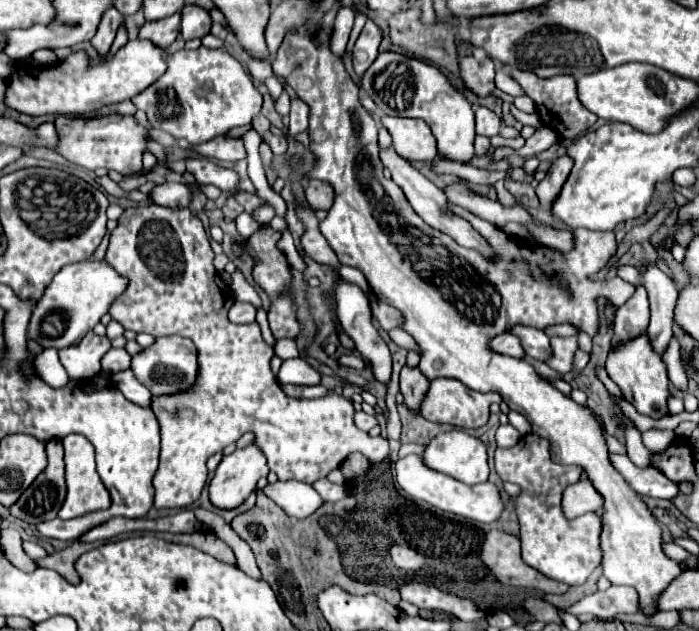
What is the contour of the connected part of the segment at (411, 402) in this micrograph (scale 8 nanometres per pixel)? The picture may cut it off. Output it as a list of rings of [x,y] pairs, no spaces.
[[[404,367],[400,373],[400,393],[404,395],[404,403],[416,415],[420,415],[420,403],[426,397],[430,381],[420,373],[418,367]]]

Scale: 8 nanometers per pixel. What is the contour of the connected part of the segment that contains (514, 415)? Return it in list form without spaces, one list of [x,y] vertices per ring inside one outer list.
[[[510,411],[510,413],[508,413],[508,419],[510,419],[510,423],[512,423],[512,425],[522,433],[522,435],[532,431],[532,427],[530,427],[528,419],[526,419],[522,413],[518,413],[518,411]]]

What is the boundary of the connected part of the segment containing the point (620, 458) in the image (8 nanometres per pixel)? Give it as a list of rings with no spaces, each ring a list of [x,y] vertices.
[[[610,453],[612,465],[624,475],[624,479],[628,481],[628,485],[646,497],[654,497],[654,499],[672,499],[678,493],[678,485],[672,483],[666,475],[662,475],[660,471],[646,467],[640,469],[636,467],[626,453]]]

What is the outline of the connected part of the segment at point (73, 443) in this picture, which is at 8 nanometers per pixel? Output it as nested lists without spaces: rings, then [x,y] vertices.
[[[72,433],[72,435],[64,437],[62,443],[64,443],[64,451],[66,451],[64,461],[66,461],[68,495],[66,495],[66,501],[64,501],[62,509],[60,509],[60,517],[62,519],[72,519],[77,513],[102,510],[104,505],[110,505],[110,493],[106,491],[104,483],[100,481],[100,477],[96,473],[92,443],[86,437],[78,435],[78,433]]]

